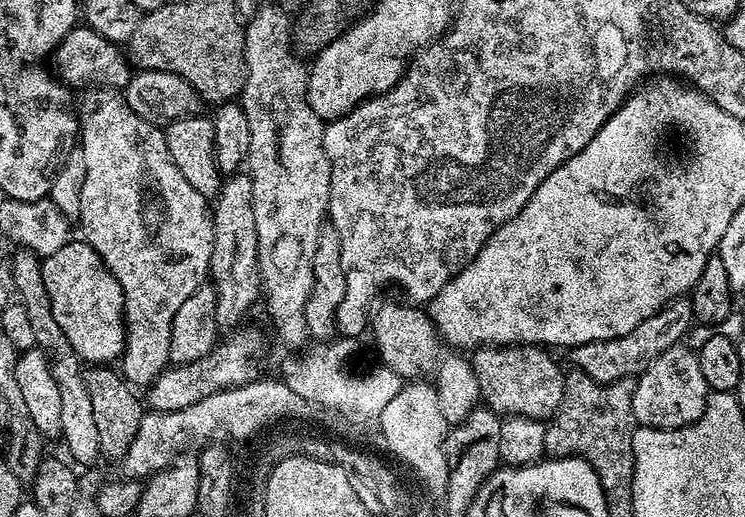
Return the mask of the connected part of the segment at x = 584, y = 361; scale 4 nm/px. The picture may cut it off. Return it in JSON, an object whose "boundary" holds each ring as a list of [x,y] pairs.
{"boundary":[[[677,298],[672,303],[665,304],[656,315],[638,322],[638,326],[630,330],[630,334],[622,334],[613,340],[595,340],[575,345],[571,349],[571,367],[575,371],[585,372],[599,384],[639,377],[665,350],[675,348],[681,343],[680,335],[687,330],[691,315],[691,303],[687,299]]]}

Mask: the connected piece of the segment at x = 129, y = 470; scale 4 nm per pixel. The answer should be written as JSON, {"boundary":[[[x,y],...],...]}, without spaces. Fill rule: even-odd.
{"boundary":[[[257,378],[242,387],[221,389],[208,395],[204,399],[200,399],[194,403],[193,406],[188,406],[185,410],[178,410],[172,412],[154,412],[147,411],[143,419],[140,420],[137,434],[134,436],[133,442],[127,448],[127,453],[121,457],[120,464],[122,464],[121,472],[127,479],[143,479],[151,476],[153,473],[160,471],[168,466],[171,461],[170,455],[177,455],[185,451],[186,447],[192,444],[197,446],[207,443],[213,439],[218,430],[226,426],[227,430],[234,436],[252,436],[268,424],[274,423],[276,420],[284,420],[286,418],[300,418],[306,416],[312,411],[312,405],[305,400],[303,396],[293,392],[287,384],[281,379],[264,380],[265,378]]]}

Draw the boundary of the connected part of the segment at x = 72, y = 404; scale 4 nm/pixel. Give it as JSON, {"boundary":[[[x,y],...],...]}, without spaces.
{"boundary":[[[16,248],[12,256],[11,287],[18,295],[19,303],[23,304],[26,315],[30,317],[30,327],[34,330],[36,347],[42,349],[50,362],[50,370],[54,374],[54,382],[58,382],[58,391],[62,394],[62,430],[60,436],[68,447],[67,455],[77,465],[87,460],[101,459],[100,443],[98,442],[98,425],[94,419],[94,409],[90,402],[90,394],[86,390],[84,368],[80,355],[70,346],[70,338],[62,334],[62,326],[58,326],[54,318],[54,310],[50,310],[50,294],[46,294],[46,282],[42,282],[42,260],[30,250]]]}

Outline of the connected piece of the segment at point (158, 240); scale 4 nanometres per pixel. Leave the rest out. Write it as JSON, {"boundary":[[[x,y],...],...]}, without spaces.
{"boundary":[[[92,86],[84,94],[78,100],[78,144],[86,158],[86,182],[82,185],[78,223],[84,231],[83,239],[112,271],[118,286],[122,286],[126,321],[122,375],[133,386],[148,386],[169,367],[170,332],[178,306],[209,275],[214,246],[212,208],[205,196],[182,178],[182,170],[174,166],[163,127],[134,114],[115,88]]]}

